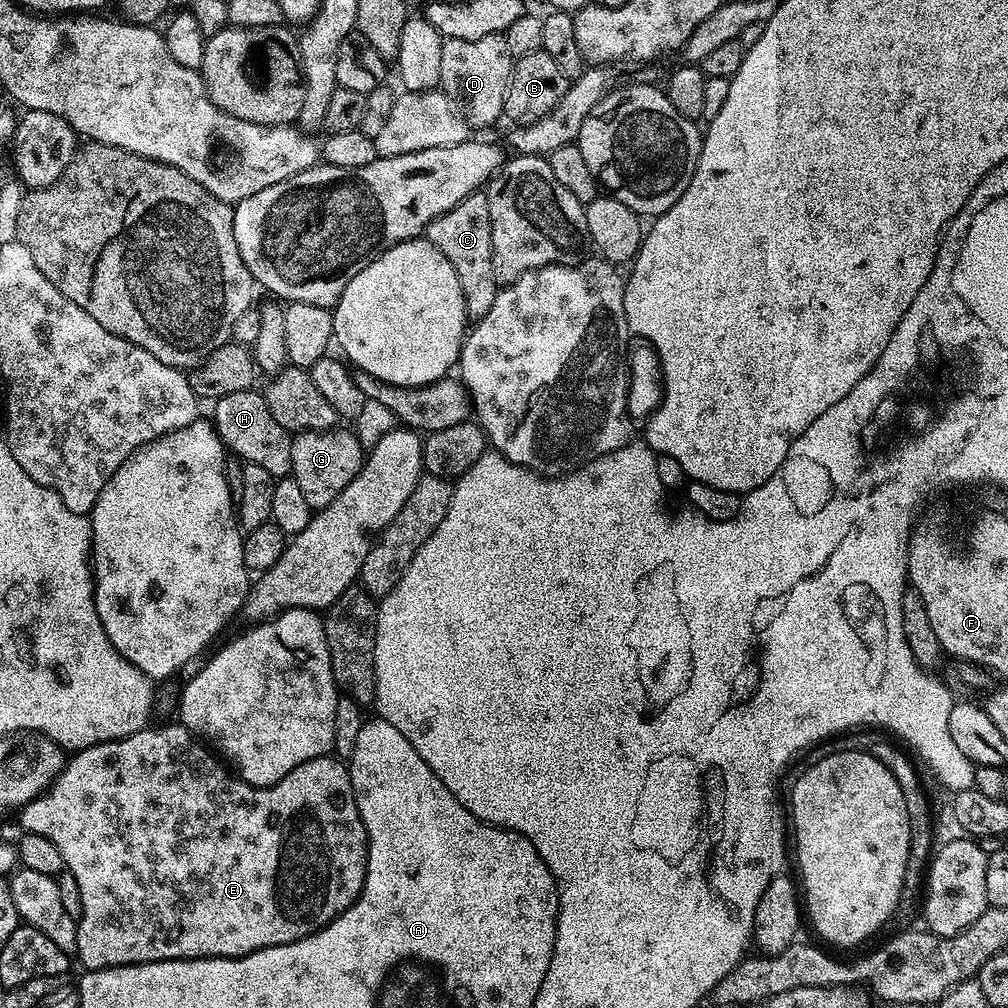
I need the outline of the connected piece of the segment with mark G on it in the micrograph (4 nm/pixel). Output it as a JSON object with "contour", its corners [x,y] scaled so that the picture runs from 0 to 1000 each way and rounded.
{"contour":[[[300,428],[290,433],[288,472],[296,478],[296,482],[300,482],[300,490],[312,506],[327,502],[327,498],[331,498],[331,494],[347,482],[361,460],[363,445],[357,440],[352,428],[335,428]]]}

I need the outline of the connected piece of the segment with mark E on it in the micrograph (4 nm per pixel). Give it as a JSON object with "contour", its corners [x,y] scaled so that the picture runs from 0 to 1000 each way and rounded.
{"contour":[[[175,716],[163,718],[160,722],[148,720],[120,734],[106,734],[72,745],[56,774],[19,803],[18,810],[25,826],[33,825],[58,839],[63,861],[73,867],[73,875],[77,875],[81,907],[75,914],[77,935],[73,948],[79,951],[83,962],[118,960],[121,956],[151,956],[155,952],[233,950],[247,948],[249,944],[268,938],[287,937],[322,921],[331,910],[342,905],[357,889],[363,871],[365,828],[351,792],[345,759],[340,753],[329,748],[308,752],[308,756],[292,760],[292,764],[288,764],[288,768],[275,778],[254,782],[227,765],[197,733]]]}

